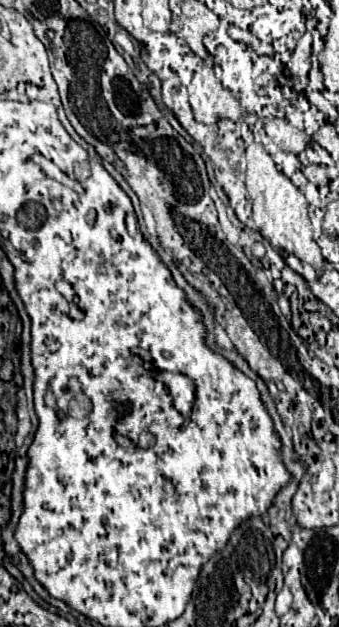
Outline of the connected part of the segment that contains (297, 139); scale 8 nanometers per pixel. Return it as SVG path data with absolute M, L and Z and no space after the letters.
M283 118L264 119L264 128L269 138L283 150L290 153L301 153L306 149L310 137L293 127Z

